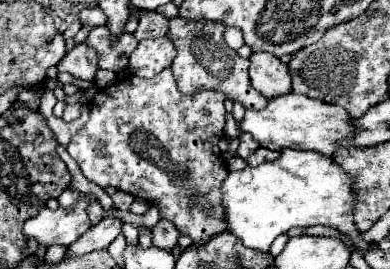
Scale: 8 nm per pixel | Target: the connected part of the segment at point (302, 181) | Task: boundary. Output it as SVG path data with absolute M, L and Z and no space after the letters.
M284 148L280 158L264 162L262 166L246 166L244 170L230 172L222 182L224 224L244 246L268 252L270 244L296 226L324 224L348 234L356 248L368 250L368 244L358 236L352 220L352 188L350 178L334 164L332 158L318 152Z

